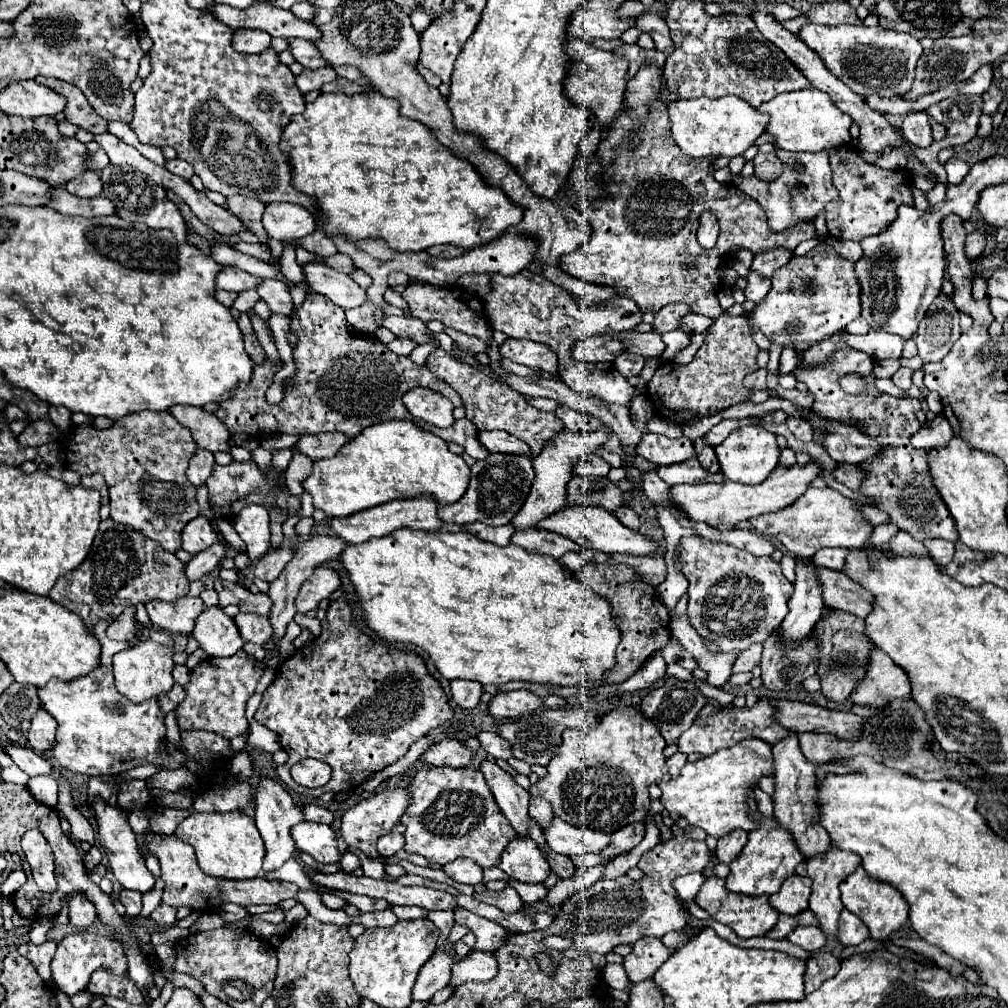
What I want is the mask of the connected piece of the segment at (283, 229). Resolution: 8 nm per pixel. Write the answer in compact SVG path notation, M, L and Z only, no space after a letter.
M269 203L267 213L263 215L263 225L269 237L279 241L301 239L317 229L313 213L293 203Z

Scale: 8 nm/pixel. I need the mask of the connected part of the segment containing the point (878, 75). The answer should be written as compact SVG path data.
M805 25L799 31L801 41L813 49L825 67L841 79L851 91L859 95L897 97L911 89L915 79L915 65L923 53L923 47L909 33L887 31L883 27L865 25Z

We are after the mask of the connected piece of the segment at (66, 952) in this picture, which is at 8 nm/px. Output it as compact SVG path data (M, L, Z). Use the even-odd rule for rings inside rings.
M89 931L71 933L57 945L57 953L51 961L53 983L65 993L79 993L83 989L87 989L87 981L89 981L91 973L95 969L99 969L99 965L107 965L107 969L111 969L111 973L127 973L127 959L125 959L121 943L111 937L103 937L103 935L89 933Z

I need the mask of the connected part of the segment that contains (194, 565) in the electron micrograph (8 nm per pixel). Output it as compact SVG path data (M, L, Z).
M215 543L209 549L195 553L187 563L185 563L185 577L187 581L203 581L209 573L215 571L215 567L221 563L225 557L225 545Z

